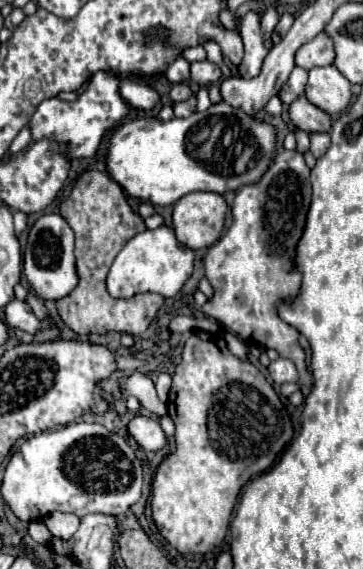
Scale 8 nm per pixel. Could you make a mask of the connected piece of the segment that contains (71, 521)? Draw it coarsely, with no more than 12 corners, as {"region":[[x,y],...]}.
{"region":[[51,512],[43,522],[51,534],[71,538],[79,518],[67,512]]}

